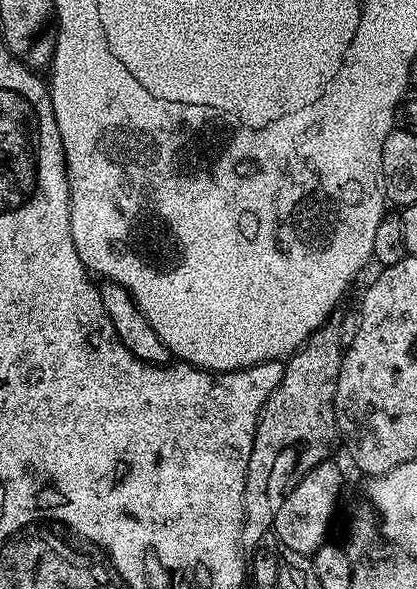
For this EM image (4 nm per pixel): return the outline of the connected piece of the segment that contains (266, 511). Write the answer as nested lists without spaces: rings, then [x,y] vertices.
[[[330,320],[320,326],[294,354],[284,363],[285,371],[271,396],[261,409],[261,419],[257,422],[255,444],[251,448],[251,460],[247,464],[245,491],[243,492],[243,520],[241,521],[241,544],[252,552],[262,545],[265,533],[270,533],[279,508],[283,508],[285,495],[292,492],[295,484],[311,472],[321,462],[330,461],[333,445],[338,445],[339,431],[335,416],[335,392],[339,384],[339,368],[343,347],[340,342],[340,324]]]

